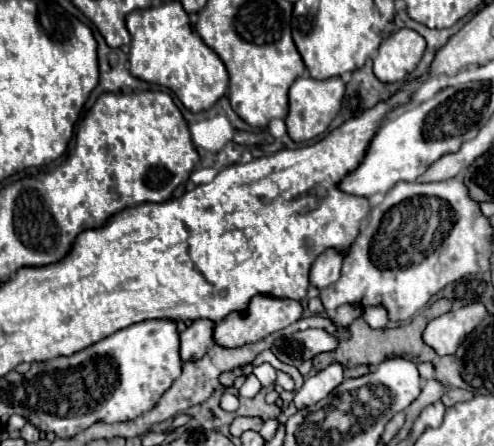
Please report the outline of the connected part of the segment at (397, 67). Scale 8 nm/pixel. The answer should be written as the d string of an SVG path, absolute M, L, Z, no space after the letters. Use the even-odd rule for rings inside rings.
M413 29L391 33L373 57L373 73L383 83L405 81L415 71L425 51L425 39Z

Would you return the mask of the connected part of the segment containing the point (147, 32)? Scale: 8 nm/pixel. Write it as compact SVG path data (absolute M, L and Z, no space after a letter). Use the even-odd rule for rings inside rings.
M169 1L159 7L133 11L127 15L127 29L131 33L129 63L137 79L171 89L191 113L211 109L225 95L229 87L227 69L221 57L193 31L181 3Z

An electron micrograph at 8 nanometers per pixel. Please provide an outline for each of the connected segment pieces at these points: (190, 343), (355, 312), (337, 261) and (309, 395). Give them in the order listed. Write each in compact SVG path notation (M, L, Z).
M199 319L193 321L181 335L179 335L181 347L181 361L187 363L191 359L201 359L207 351L207 347L213 343L213 329L211 329L211 321L207 319Z
M341 305L335 313L335 323L343 325L343 327L349 327L359 315L363 315L363 309L359 309L355 305Z
M327 249L323 251L309 273L309 281L311 287L317 287L319 291L323 287L329 287L331 283L335 283L339 279L339 271L341 271L341 263L343 263L343 255L337 253L335 249Z
M339 363L329 365L327 369L315 373L313 377L305 379L303 387L295 393L295 407L297 409L307 409L315 403L319 403L321 399L325 399L327 395L331 395L331 391L335 387L339 387L343 383L343 367Z

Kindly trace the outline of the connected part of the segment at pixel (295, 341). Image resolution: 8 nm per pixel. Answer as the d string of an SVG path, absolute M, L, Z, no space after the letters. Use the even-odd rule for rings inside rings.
M305 329L305 331L293 333L291 337L277 339L271 351L279 361L297 367L301 361L311 361L319 353L335 351L337 345L339 341L331 333L323 329Z

